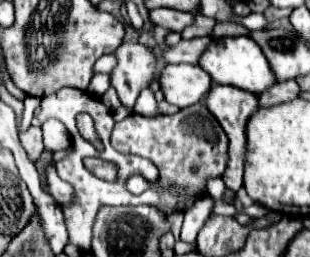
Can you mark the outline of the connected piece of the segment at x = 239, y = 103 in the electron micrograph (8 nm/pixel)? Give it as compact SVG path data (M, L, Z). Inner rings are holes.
M215 83L213 89L209 91L209 97L205 97L205 105L217 117L217 121L221 123L223 131L229 137L229 161L227 161L227 169L223 173L223 181L229 189L237 191L243 185L243 171L245 171L245 157L247 157L245 129L247 129L247 121L251 119L251 115L259 111L259 97L255 93L249 93L249 91L243 91L237 87Z

